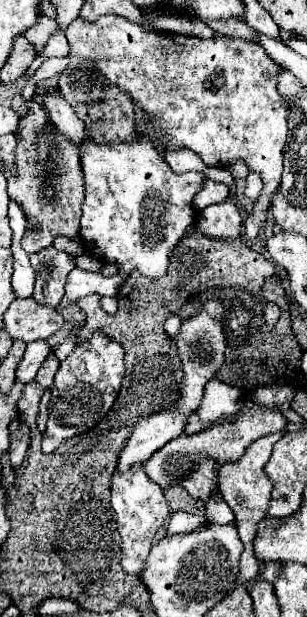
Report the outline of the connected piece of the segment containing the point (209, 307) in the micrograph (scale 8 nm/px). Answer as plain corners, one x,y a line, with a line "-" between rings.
208,299
202,303
202,309
194,317
190,317
188,321
182,321
180,333
170,339
170,343
178,349
178,357
182,361
182,371
184,371
180,397
176,399
176,403
172,407
168,407
160,413
154,413
136,425
128,445
120,453
120,461
118,461
120,471
126,471
132,463
138,463
138,461
144,463
146,457
156,453
162,445
166,445
166,441
184,433
184,427
186,427
190,415
200,405
206,383
210,379
214,379
216,373
220,371
220,367
224,365
226,337
224,337
224,329
222,329
222,317
226,317
226,305
220,299

